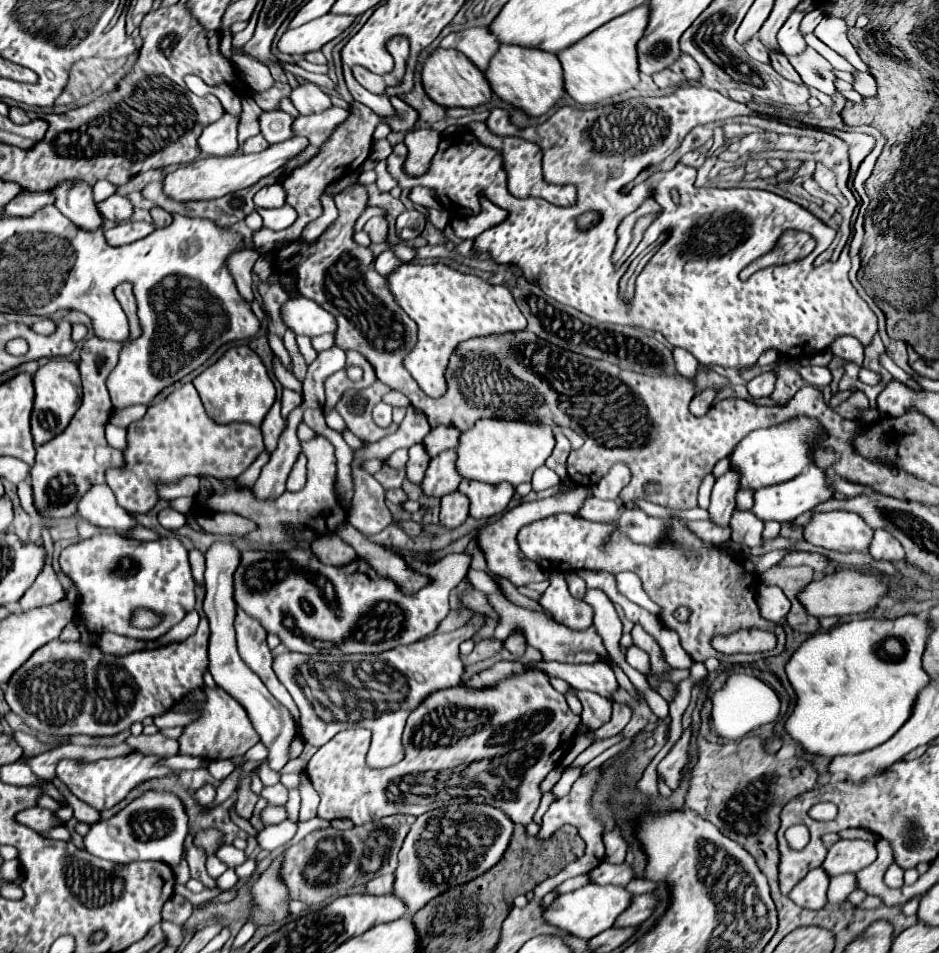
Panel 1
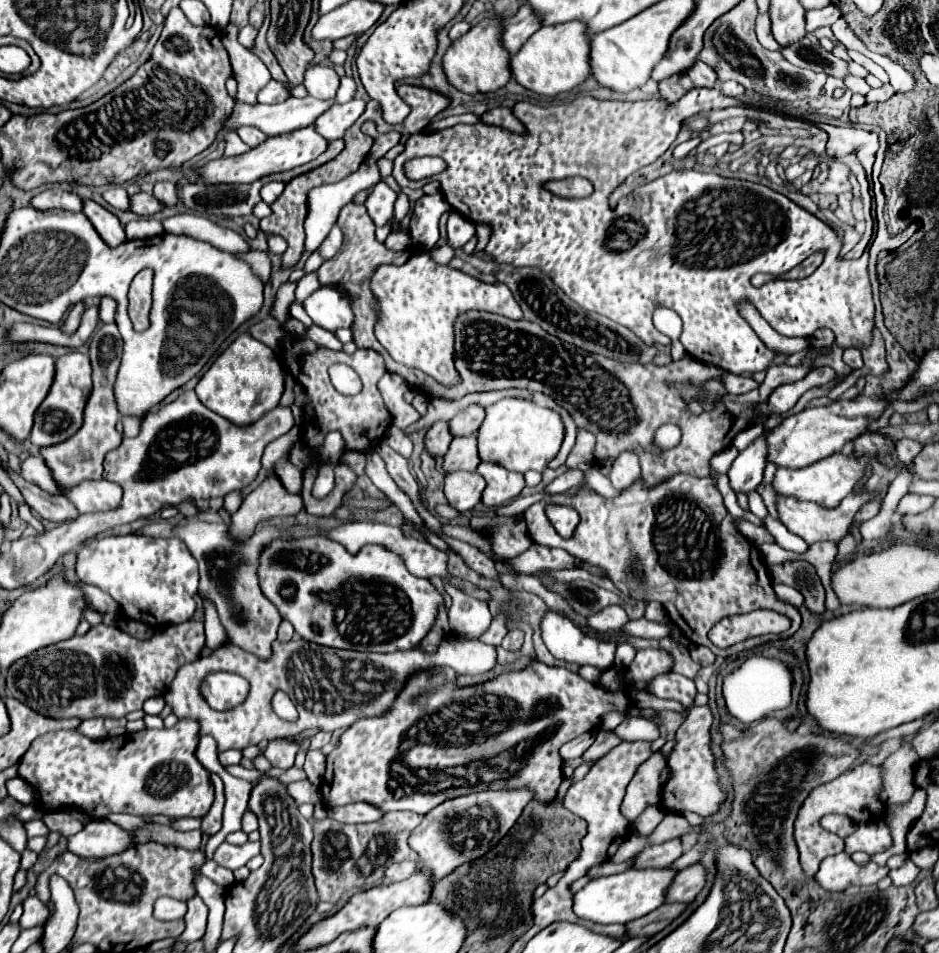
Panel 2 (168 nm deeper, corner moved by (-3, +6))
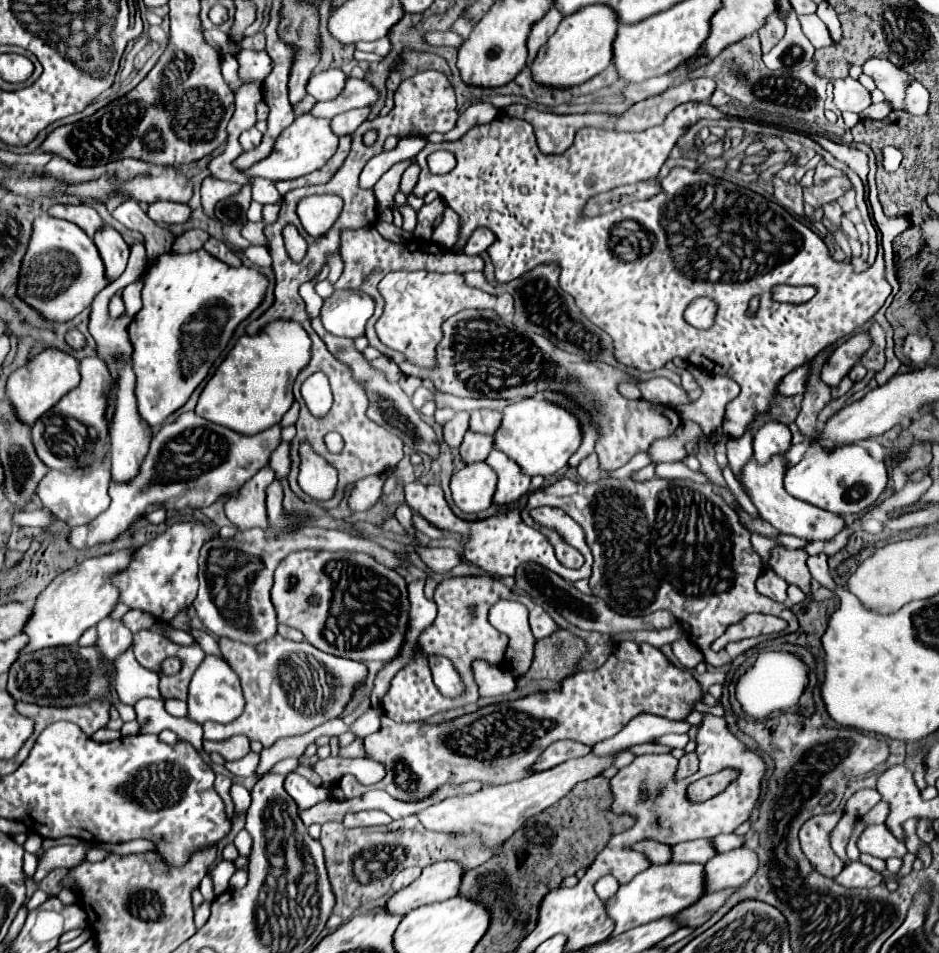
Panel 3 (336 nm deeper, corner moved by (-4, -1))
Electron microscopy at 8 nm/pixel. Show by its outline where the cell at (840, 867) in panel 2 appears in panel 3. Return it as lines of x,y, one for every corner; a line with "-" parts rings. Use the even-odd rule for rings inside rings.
857,861
857,863
847,863
845,867
843,867
843,871
837,875
837,877
833,877
839,885
843,885
843,887
851,887
851,889
861,889
861,887
875,887
877,883
881,885
885,879
883,879
883,875
881,873
877,873
877,871
873,871
871,867
867,867
867,865
863,865
861,861

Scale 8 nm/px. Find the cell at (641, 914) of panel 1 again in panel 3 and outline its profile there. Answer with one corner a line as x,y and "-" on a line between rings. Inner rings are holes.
733,849
705,863
705,893
729,889
745,883
757,871
757,855
751,849

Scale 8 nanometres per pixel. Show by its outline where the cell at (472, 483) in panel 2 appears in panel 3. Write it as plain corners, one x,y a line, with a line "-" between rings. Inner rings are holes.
471,463
451,477
451,493
455,505
463,513
479,513
491,505
497,475
487,463

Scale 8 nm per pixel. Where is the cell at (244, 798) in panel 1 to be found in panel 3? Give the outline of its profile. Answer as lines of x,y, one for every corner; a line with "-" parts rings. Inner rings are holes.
243,829
243,831
239,831
239,835
235,837
235,847
239,849
239,853
241,855
249,855
251,853
251,837
249,837
249,833

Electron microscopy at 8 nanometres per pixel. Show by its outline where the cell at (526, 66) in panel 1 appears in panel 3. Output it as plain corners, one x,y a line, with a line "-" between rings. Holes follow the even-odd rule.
589,5
569,17
563,17
557,31
539,49
531,65
533,81
549,89
567,89
599,75
611,63
615,31
617,31
617,15
613,9
605,5

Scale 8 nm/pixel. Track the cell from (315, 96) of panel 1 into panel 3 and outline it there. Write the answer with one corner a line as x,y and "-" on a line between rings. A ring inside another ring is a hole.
327,69
321,73
313,73
307,83
307,93
313,95
317,101
335,99
343,89
345,79
347,77
341,69

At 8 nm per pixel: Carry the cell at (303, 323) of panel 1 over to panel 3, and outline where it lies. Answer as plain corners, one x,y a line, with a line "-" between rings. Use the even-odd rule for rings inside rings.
333,291
321,307
323,327
339,337
361,337
365,323
373,315
373,299
363,291

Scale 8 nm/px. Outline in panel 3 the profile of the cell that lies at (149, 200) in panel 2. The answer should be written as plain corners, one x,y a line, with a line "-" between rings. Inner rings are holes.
157,201
153,205
149,205
147,215
155,221
155,223
183,223
189,219
189,207
183,203
167,203
167,201

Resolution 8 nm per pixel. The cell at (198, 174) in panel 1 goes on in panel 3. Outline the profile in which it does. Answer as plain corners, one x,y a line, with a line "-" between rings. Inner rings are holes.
307,113
307,115
297,117
293,121
293,125
289,125
277,137
273,153
269,153
269,157
265,157
265,161
257,161
257,165
251,165
249,169
241,169
241,173
245,173
247,177
263,177
269,181
303,177
311,171
317,171
333,157
333,153
337,151
337,141
339,141
339,137
331,131
327,119
315,119

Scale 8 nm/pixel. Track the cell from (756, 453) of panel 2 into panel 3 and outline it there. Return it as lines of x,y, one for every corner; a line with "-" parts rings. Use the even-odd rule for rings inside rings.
765,423
765,427
753,433
753,457
759,465
765,465
775,455
783,455
791,447
791,431
785,423

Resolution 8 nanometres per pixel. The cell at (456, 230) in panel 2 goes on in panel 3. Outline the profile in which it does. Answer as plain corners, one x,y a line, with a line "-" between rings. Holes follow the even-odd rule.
479,227
479,229
473,231
473,235
467,239
467,243
463,245
461,251
467,253
467,255
479,255
479,253
483,253
491,243
493,243
493,233
491,233
489,229
485,229
485,227

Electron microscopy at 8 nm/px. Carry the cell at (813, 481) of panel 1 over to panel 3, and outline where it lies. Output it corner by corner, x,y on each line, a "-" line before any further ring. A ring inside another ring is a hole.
843,445
831,453
811,447
803,459
791,467
785,475
785,491
801,501
821,507
831,513
863,513
869,509
887,485
887,467
883,461
875,461
859,445

